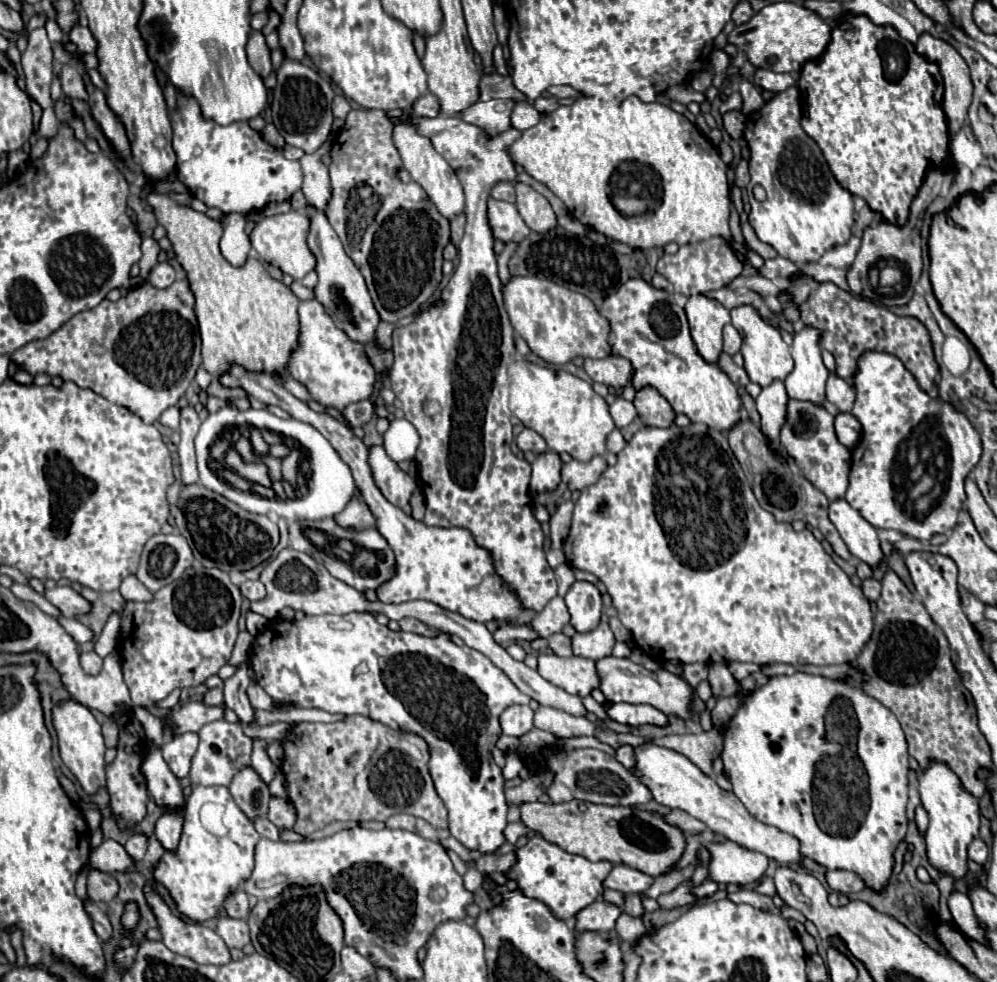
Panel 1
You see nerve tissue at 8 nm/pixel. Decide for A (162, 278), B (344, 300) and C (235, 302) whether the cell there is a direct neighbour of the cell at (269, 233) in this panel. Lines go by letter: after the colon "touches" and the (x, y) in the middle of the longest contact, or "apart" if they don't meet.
A: apart
B: touches (306, 238)
C: touches (260, 259)

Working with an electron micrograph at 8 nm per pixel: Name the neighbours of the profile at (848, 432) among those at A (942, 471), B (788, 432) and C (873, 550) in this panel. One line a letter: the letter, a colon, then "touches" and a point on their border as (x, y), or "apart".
A: touches (859, 426)
B: touches (836, 434)
C: apart

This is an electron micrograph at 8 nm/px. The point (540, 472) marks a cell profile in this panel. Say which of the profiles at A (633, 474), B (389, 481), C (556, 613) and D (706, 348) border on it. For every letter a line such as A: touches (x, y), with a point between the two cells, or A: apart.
A: apart
B: apart
C: apart
D: apart

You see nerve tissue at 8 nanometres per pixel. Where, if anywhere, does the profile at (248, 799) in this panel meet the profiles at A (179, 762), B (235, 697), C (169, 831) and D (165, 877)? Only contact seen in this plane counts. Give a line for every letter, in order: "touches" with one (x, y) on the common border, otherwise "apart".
A: apart
B: apart
C: apart
D: touches (238, 806)

